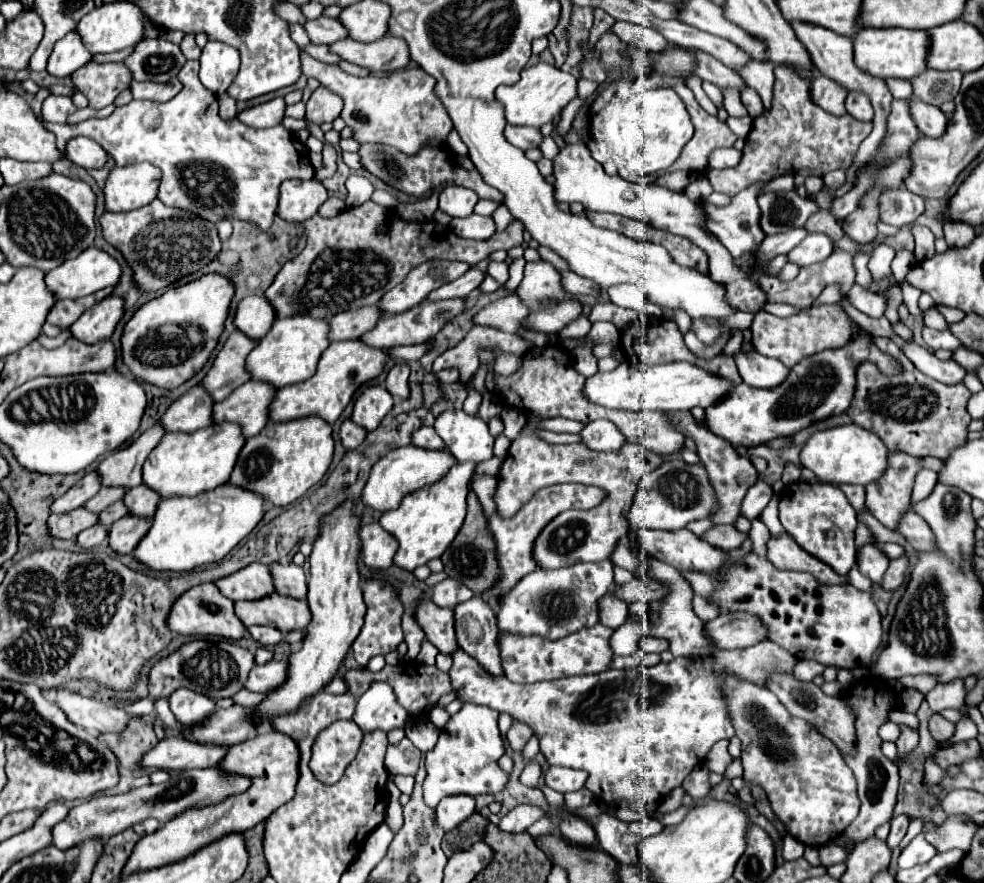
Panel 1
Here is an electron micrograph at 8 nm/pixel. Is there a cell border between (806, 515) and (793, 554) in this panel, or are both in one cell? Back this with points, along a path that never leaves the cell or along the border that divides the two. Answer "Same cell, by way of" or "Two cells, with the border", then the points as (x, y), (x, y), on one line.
Two cells, with the border (786, 532), (806, 552), (819, 558), (824, 564), (828, 564), (836, 574), (847, 577)

